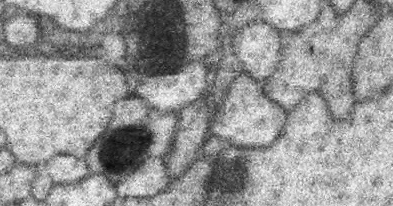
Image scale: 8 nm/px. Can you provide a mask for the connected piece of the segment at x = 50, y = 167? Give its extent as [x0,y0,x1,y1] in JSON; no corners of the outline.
[41,154,90,185]

